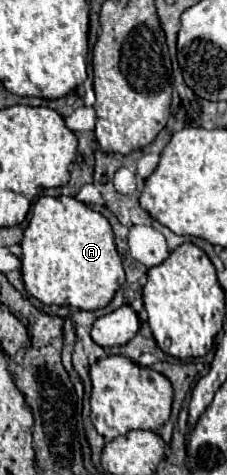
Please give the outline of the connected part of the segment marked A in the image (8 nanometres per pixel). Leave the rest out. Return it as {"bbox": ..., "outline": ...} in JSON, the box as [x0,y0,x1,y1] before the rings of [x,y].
{"bbox":[21,197,125,311],"outline":[[[41,197],[31,211],[29,227],[23,233],[21,241],[23,259],[21,259],[21,277],[29,295],[47,305],[69,305],[85,311],[95,311],[107,307],[117,289],[125,283],[125,271],[119,259],[119,253],[113,243],[113,231],[109,221],[93,211],[89,205],[77,201],[75,197]]]}

